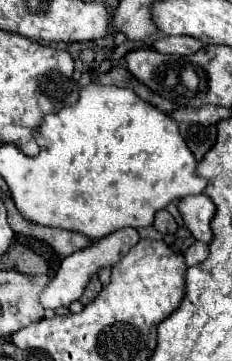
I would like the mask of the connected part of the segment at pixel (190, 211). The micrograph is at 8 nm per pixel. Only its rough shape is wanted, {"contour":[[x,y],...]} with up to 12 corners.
{"contour":[[198,193],[180,199],[184,225],[198,241],[212,241],[216,205]]}

